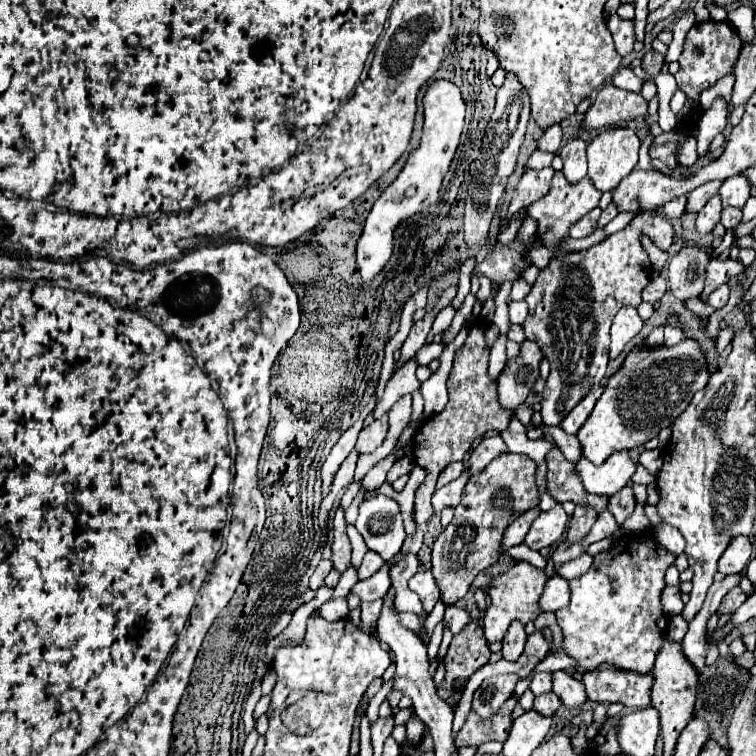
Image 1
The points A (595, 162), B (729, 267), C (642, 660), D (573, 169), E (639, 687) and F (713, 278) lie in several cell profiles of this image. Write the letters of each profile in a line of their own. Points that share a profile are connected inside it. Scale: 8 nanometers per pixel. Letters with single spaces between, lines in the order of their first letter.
A
B F
C
D
E

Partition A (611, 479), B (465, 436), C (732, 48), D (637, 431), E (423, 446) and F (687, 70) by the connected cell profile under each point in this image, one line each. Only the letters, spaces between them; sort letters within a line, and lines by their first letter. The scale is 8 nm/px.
A
B E
C F
D

